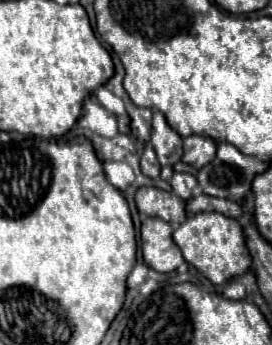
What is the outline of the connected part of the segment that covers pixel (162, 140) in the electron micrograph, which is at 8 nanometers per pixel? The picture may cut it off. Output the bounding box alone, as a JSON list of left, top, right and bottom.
[149,110,183,166]

